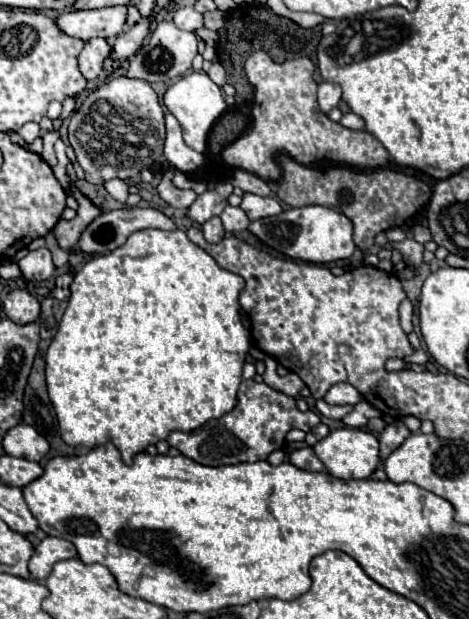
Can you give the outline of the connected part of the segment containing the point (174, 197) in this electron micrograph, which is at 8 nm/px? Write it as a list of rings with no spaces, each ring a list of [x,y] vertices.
[[[168,165],[166,169],[164,169],[164,173],[162,173],[162,179],[160,179],[160,183],[158,183],[158,195],[160,195],[160,199],[162,201],[166,201],[168,205],[172,205],[172,207],[180,207],[180,209],[186,209],[186,207],[190,207],[190,203],[198,197],[192,189],[178,189],[178,187],[174,187],[174,183],[172,183],[172,177],[174,177],[174,173],[176,173],[176,169],[172,167],[172,165]]]

